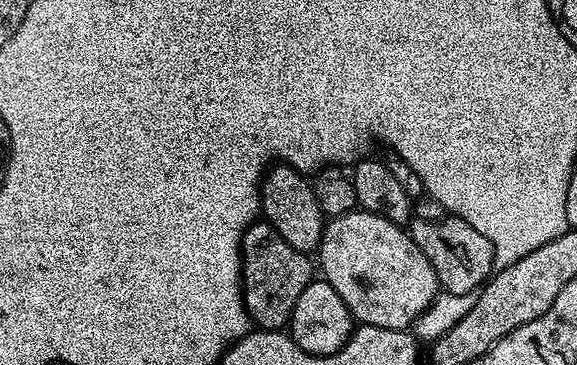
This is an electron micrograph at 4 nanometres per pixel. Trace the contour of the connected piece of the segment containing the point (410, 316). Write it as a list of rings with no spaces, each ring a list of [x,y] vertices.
[[[356,208],[324,225],[317,266],[323,269],[322,281],[328,282],[333,292],[345,300],[352,319],[364,326],[407,330],[414,327],[417,316],[441,293],[433,264],[413,244],[410,233],[368,210]]]

